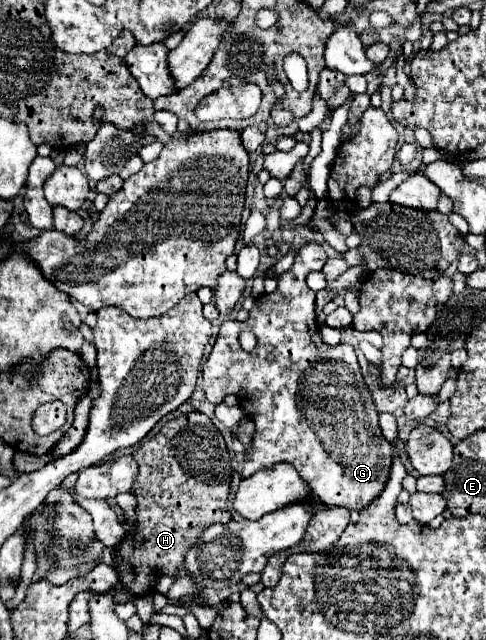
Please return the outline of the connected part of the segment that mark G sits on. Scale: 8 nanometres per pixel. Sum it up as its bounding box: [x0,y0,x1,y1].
[202,243,392,511]

